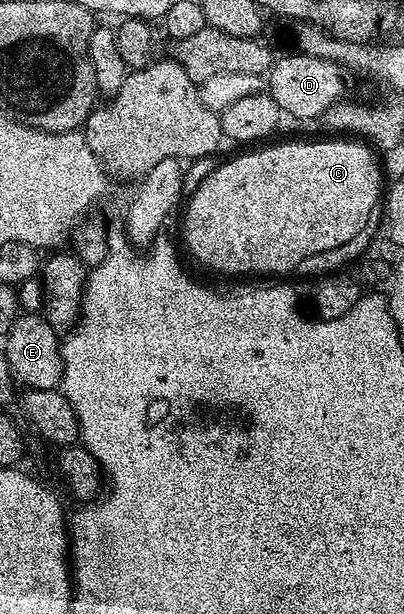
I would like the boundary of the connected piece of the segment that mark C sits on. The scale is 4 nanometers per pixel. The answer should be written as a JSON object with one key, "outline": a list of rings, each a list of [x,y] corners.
{"outline":[[[283,139],[280,145],[271,145],[272,143],[264,144],[262,147],[255,147],[252,153],[243,153],[240,157],[235,157],[232,161],[227,161],[224,165],[219,165],[199,186],[195,189],[195,194],[191,197],[191,202],[187,205],[187,218],[183,221],[183,237],[187,240],[187,249],[204,265],[207,269],[212,269],[215,273],[287,273],[290,271],[298,270],[301,259],[309,259],[309,255],[317,255],[317,251],[330,251],[332,247],[341,247],[341,243],[349,243],[349,239],[353,239],[353,235],[357,235],[357,231],[361,231],[361,227],[365,227],[367,221],[372,220],[373,214],[371,212],[375,209],[375,204],[380,204],[381,201],[381,190],[385,185],[385,177],[381,172],[380,162],[377,157],[374,157],[369,150],[363,145],[358,145],[358,140],[347,139],[351,141],[293,141],[297,139]]]}

